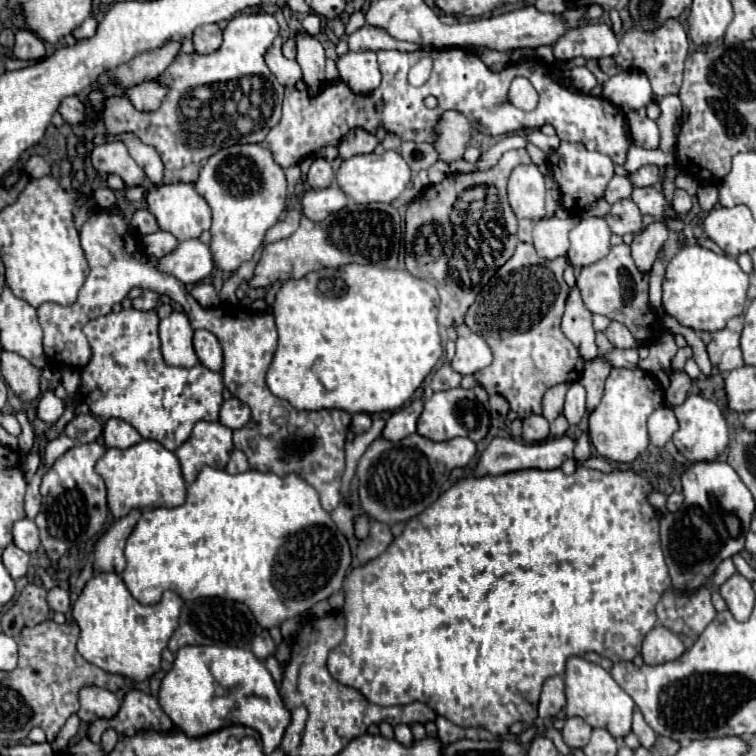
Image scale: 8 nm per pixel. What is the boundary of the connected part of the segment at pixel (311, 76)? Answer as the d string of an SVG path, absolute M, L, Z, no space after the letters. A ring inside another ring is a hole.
M295 31L293 39L297 43L297 63L303 69L303 81L313 95L325 87L325 51L309 33Z

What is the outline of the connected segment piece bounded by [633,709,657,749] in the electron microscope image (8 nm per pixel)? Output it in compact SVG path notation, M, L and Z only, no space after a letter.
M635 709L635 715L633 715L633 733L641 741L641 745L647 747L647 749L651 749L655 745L655 741L657 741L657 733L645 723L643 715L637 709Z

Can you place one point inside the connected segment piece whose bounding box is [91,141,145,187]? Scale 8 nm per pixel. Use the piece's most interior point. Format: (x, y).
(108, 158)

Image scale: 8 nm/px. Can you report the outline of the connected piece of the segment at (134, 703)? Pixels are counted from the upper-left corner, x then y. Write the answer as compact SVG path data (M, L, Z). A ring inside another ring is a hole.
M129 691L123 699L119 713L113 719L97 719L95 723L91 723L87 735L93 743L99 743L103 731L109 727L123 735L135 735L143 729L171 731L173 721L165 715L165 711L153 695L147 695L143 691Z

